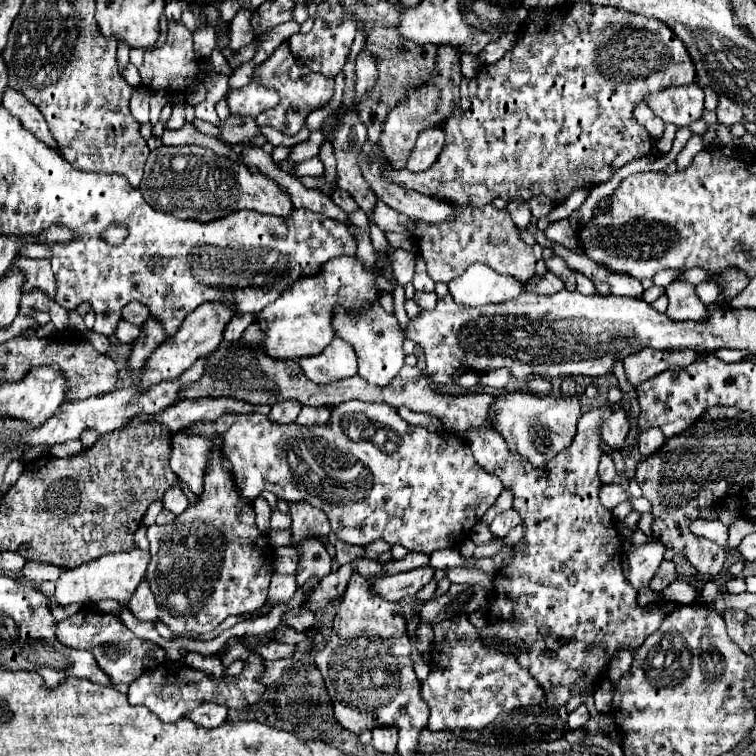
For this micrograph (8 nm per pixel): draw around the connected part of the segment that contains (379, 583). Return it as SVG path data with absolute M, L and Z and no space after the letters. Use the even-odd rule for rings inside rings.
M428 564L424 568L416 568L396 576L380 576L370 582L370 590L374 590L374 594L378 596L384 596L386 600L402 600L406 596L414 598L416 592L432 580L432 576L434 568Z

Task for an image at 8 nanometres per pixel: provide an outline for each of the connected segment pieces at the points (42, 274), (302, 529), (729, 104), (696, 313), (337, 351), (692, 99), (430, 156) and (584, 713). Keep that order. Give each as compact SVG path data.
M16 256L12 260L12 264L10 264L10 268L4 272L4 276L10 274L14 268L22 270L22 274L24 274L22 294L40 290L46 296L54 298L54 294L56 294L56 282L54 282L54 272L52 272L48 260L32 260L32 258Z
M294 502L290 504L292 514L292 534L294 540L302 540L304 536L328 536L330 534L330 522L322 510L314 508L308 502Z
M720 96L718 98L718 106L716 106L716 116L718 116L718 122L732 126L732 124L742 120L742 110L730 98Z
M672 282L666 286L668 296L668 310L666 316L674 322L692 320L692 322L706 322L706 304L702 304L694 292L692 284L686 282Z
M334 338L322 354L316 354L314 358L302 358L298 360L304 374L316 382L316 384L328 384L332 380L348 378L356 374L356 358L354 348L348 342L342 342L342 338Z
M692 82L690 86L670 86L670 90L650 94L650 98L646 98L646 104L664 122L688 126L702 116L704 92L696 82Z
M442 126L426 128L416 140L416 148L410 152L410 158L406 160L406 168L410 172L424 172L434 164L438 154L444 146L444 130Z
M580 704L574 712L570 712L570 716L568 716L568 728L566 728L566 732L574 732L576 728L580 728L580 726L584 726L586 722L588 722L588 718L590 718L590 714L588 714L588 708L584 706L584 704Z

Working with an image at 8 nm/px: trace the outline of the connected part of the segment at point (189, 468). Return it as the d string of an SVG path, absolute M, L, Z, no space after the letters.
M188 434L172 436L170 466L174 474L182 478L196 496L202 494L206 462L210 462L212 448L214 444L202 436L188 436Z

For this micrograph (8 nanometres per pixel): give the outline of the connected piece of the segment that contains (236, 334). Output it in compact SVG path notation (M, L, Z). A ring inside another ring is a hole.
M252 314L234 316L234 318L226 324L226 328L224 328L224 340L226 340L226 342L238 342L240 336L242 336L242 332L244 332L244 328L246 328L250 322L254 322L254 316L252 316Z

